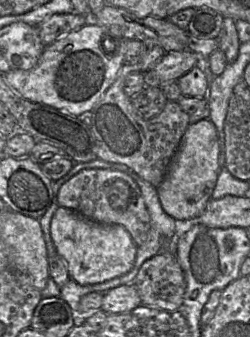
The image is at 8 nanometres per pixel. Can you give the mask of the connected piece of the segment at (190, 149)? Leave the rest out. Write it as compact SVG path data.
M207 118L190 123L164 180L157 187L161 206L169 216L181 223L192 223L204 211L220 172L219 154L218 134L212 121Z

